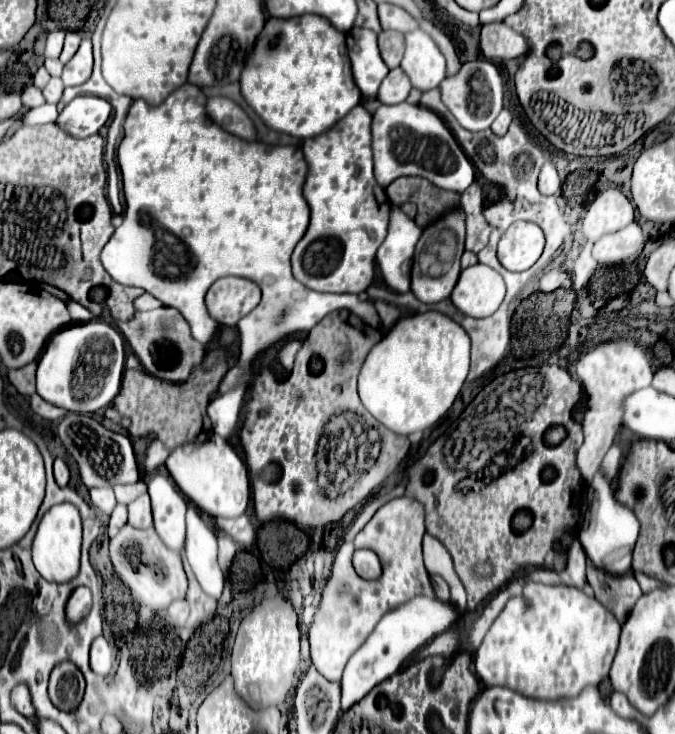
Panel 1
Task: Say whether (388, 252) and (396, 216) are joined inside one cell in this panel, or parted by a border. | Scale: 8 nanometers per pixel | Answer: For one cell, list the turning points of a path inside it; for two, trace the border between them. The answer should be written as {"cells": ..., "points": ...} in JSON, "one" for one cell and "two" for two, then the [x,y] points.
{"cells":"one","points":[[402,238]]}

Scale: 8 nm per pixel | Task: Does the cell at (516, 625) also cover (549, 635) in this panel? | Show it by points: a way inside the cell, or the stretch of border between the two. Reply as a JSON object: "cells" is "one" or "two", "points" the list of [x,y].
{"cells":"one","points":[[531,638]]}

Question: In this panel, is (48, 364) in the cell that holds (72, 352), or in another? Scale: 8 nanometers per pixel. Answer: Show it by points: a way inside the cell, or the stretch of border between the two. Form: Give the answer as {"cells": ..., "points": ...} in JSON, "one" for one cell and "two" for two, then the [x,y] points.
{"cells":"one","points":[[57,353]]}

